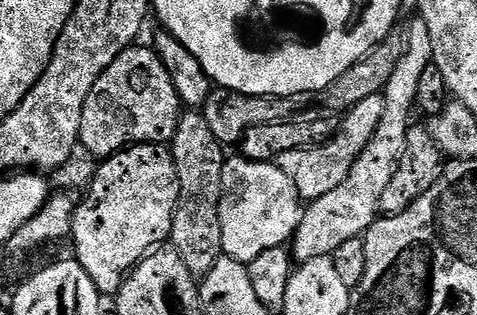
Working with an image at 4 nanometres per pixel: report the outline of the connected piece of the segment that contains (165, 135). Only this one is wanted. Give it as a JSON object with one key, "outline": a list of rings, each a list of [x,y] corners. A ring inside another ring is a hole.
{"outline":[[[133,46],[122,50],[122,54],[106,66],[102,78],[94,82],[94,90],[90,90],[90,98],[86,98],[86,106],[82,110],[79,147],[85,148],[95,158],[107,158],[134,144],[167,145],[178,130],[181,115],[180,95],[174,90],[174,82],[170,82],[170,74],[166,66],[162,66],[156,51],[151,47]]]}

